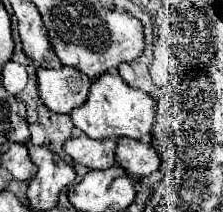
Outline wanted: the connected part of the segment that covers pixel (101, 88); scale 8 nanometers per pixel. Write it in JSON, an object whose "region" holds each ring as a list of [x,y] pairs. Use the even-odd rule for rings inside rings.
{"region":[[[101,74],[97,80],[93,80],[87,102],[71,112],[71,122],[93,140],[121,138],[121,136],[139,140],[141,136],[153,132],[155,116],[157,116],[157,102],[149,94],[131,88],[117,74]]]}

